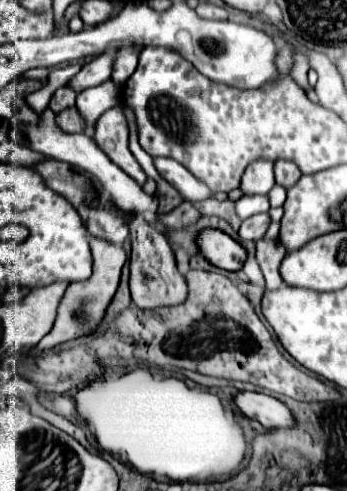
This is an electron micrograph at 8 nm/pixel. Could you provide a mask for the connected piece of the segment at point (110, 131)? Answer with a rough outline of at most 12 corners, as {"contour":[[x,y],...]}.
{"contour":[[118,106],[96,120],[94,140],[140,186],[148,180],[128,150],[128,122]]}

